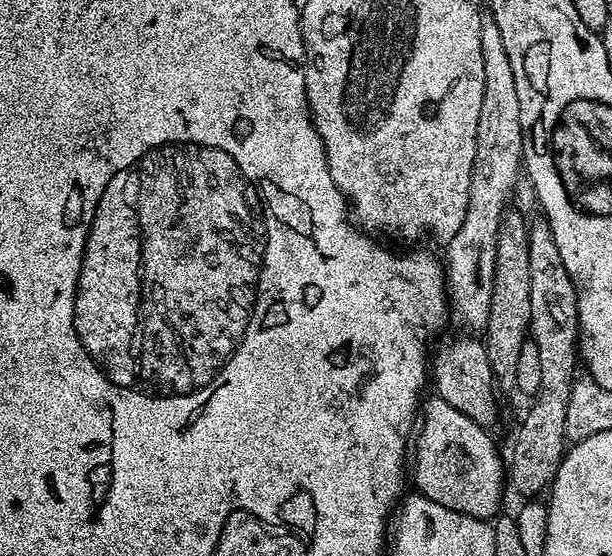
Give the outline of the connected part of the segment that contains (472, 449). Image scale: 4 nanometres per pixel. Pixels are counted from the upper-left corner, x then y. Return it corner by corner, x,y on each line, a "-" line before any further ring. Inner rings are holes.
428,398
424,402
424,417
412,446
413,489
436,504
444,504
444,508
464,512
473,518
493,519
499,513
498,501
502,498
502,486
504,490
504,458
503,455
502,458
498,455
498,450
490,439
491,431
468,420
464,412
456,412
456,408
452,408
443,398

